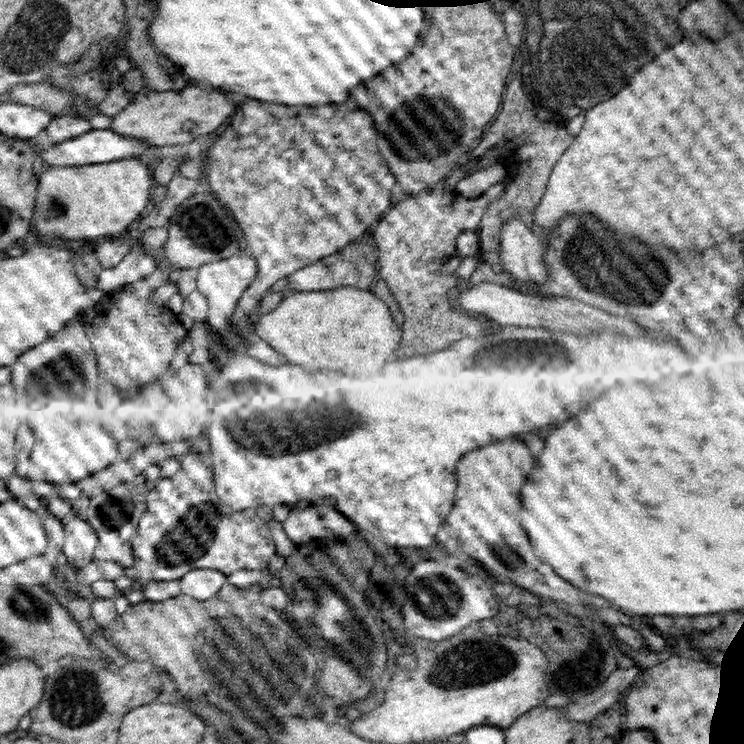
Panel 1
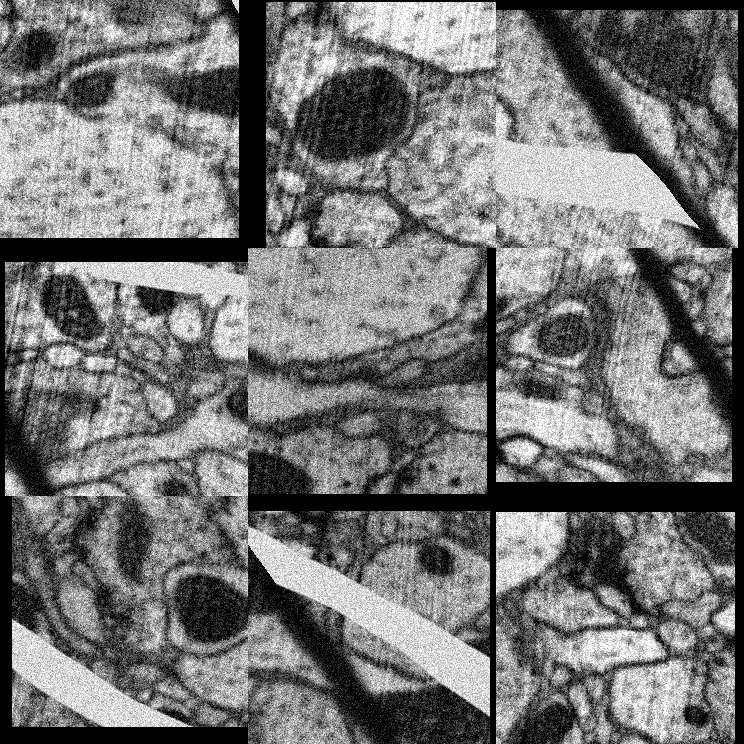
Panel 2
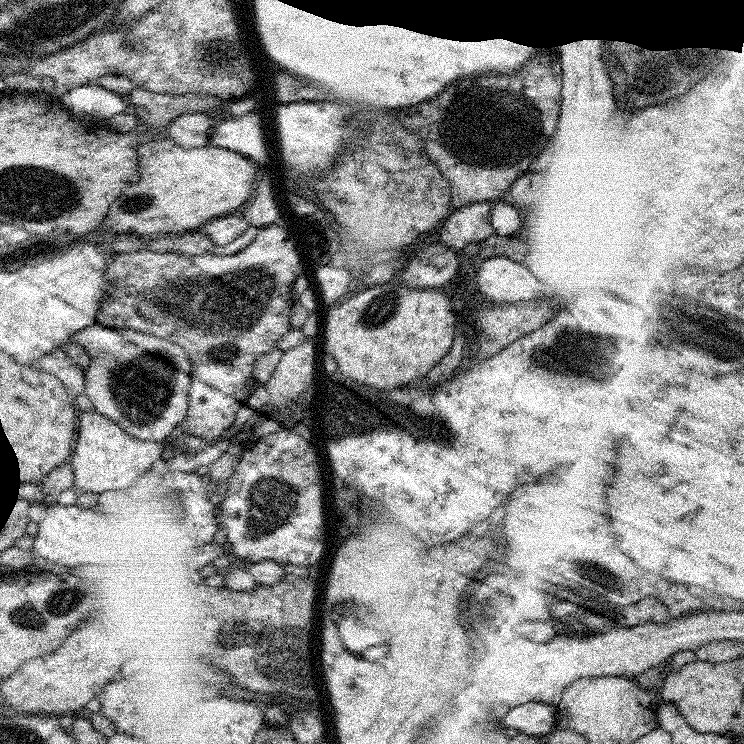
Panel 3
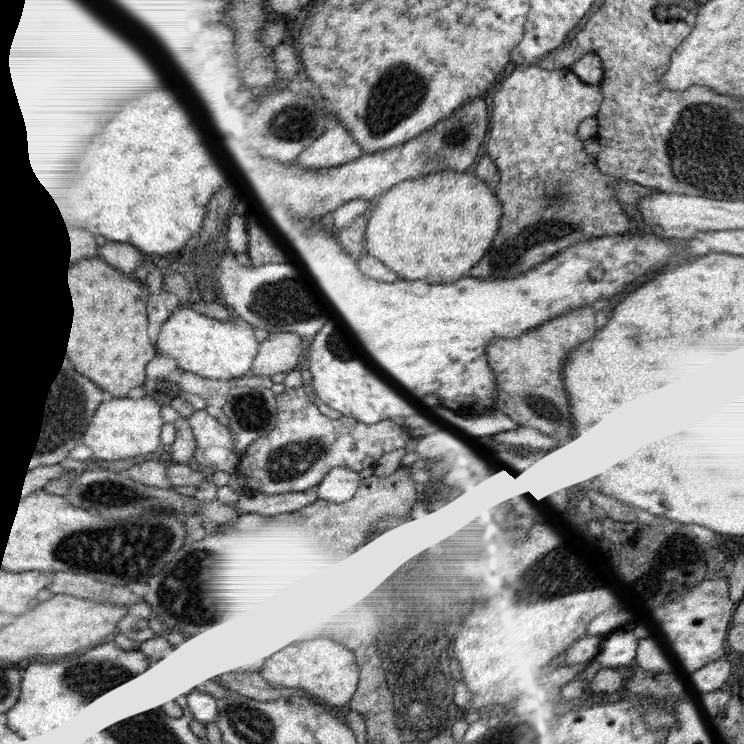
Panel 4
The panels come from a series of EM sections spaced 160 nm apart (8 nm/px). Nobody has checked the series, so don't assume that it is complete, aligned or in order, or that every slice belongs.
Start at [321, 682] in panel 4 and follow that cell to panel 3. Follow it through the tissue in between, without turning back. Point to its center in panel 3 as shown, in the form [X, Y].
[219, 730]

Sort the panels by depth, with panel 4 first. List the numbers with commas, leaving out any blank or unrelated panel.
4, 1, 2, 3

